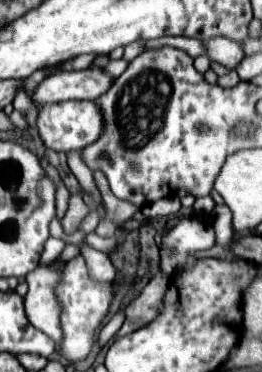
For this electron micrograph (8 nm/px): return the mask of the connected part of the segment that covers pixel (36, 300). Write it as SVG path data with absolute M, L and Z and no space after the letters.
M39 264L27 274L29 292L25 296L25 314L29 322L55 342L61 340L61 326L57 318L57 300L53 298L53 286L57 284L57 278L61 278L61 270L63 268L53 270L51 264Z

